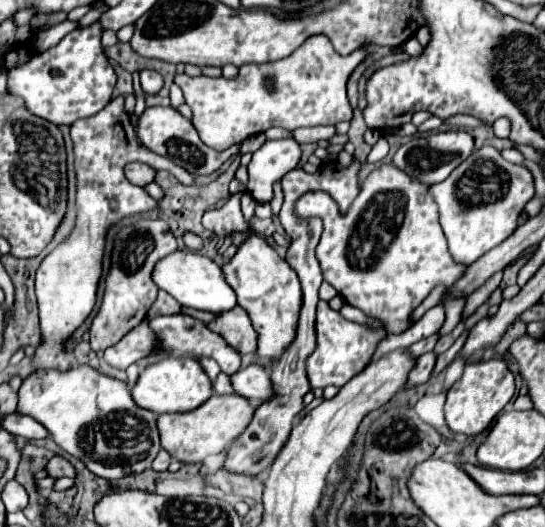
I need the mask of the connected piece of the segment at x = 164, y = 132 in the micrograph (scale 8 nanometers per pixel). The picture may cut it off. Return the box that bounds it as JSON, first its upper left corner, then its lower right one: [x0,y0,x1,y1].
[137,106,239,176]

